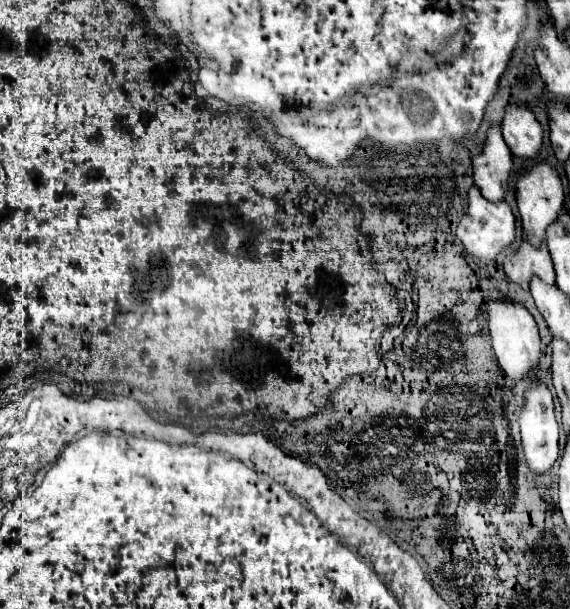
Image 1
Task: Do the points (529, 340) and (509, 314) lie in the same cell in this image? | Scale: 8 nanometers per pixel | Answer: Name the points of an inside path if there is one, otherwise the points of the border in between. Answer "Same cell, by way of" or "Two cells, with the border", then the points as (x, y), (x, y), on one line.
Same cell, by way of (515, 330)

